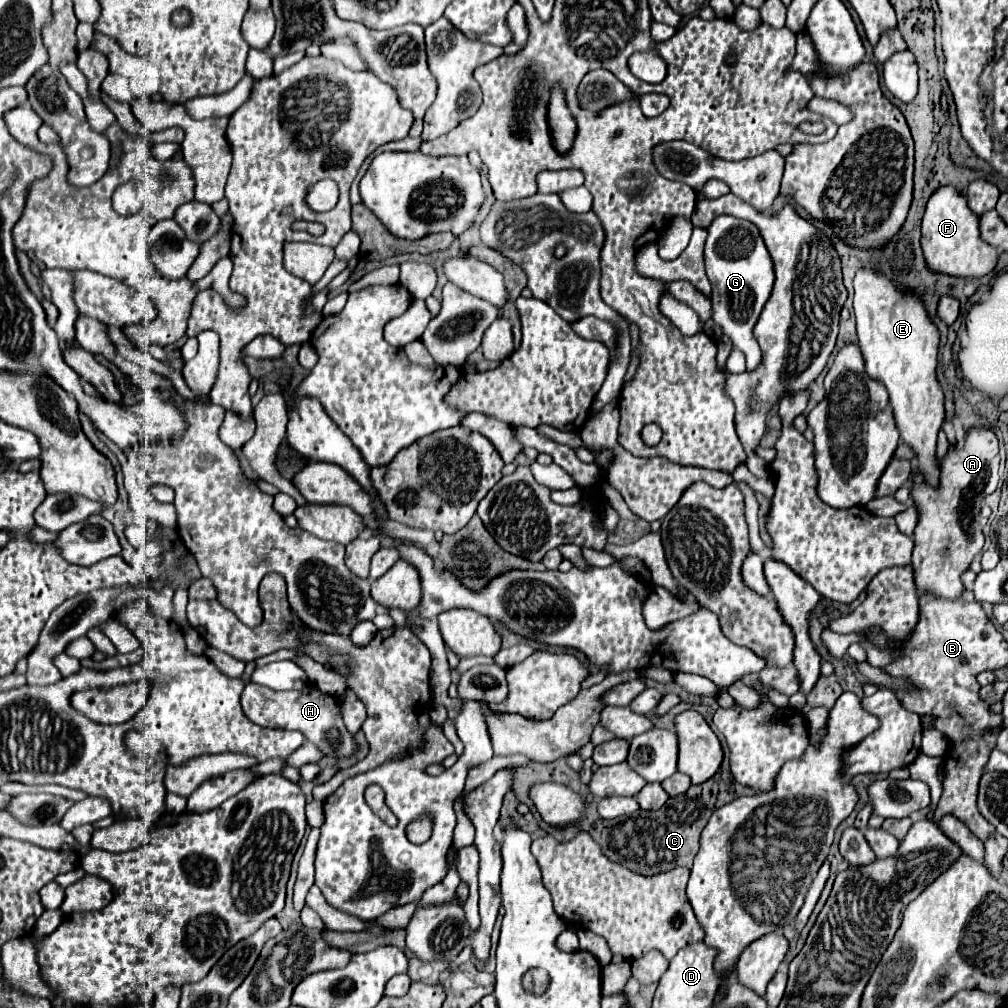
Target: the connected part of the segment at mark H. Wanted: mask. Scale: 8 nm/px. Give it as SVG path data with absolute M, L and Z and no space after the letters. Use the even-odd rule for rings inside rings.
M247 682L241 694L241 706L245 716L249 716L259 726L299 730L325 756L351 756L357 750L355 738L347 732L343 724L339 698L323 694L313 682L309 682L301 690L281 690L281 692L275 692L267 686L259 686L255 682Z

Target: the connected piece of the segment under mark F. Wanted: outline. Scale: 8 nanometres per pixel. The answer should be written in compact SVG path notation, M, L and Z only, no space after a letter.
M943 186L933 192L927 202L927 210L923 216L923 236L921 246L925 252L927 266L933 272L949 274L949 276L969 276L979 278L989 274L999 258L999 250L987 244L979 234L979 216L971 212L967 206L967 196L953 186Z

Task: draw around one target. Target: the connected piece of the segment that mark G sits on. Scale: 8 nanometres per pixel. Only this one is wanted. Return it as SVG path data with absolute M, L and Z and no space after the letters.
M719 216L709 226L705 244L705 268L713 286L713 320L723 328L735 348L747 356L747 370L753 370L761 362L761 350L753 336L753 326L769 300L773 288L773 262L763 244L759 230L747 220L733 216Z

